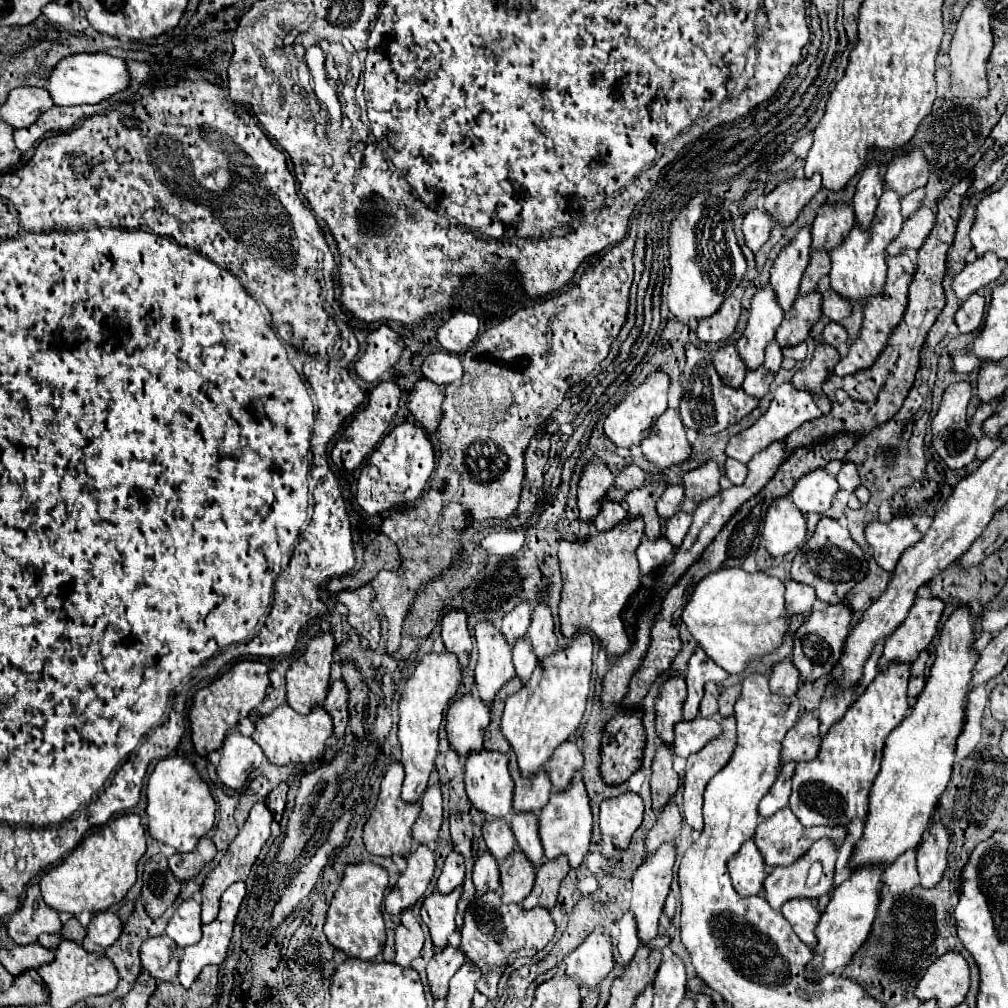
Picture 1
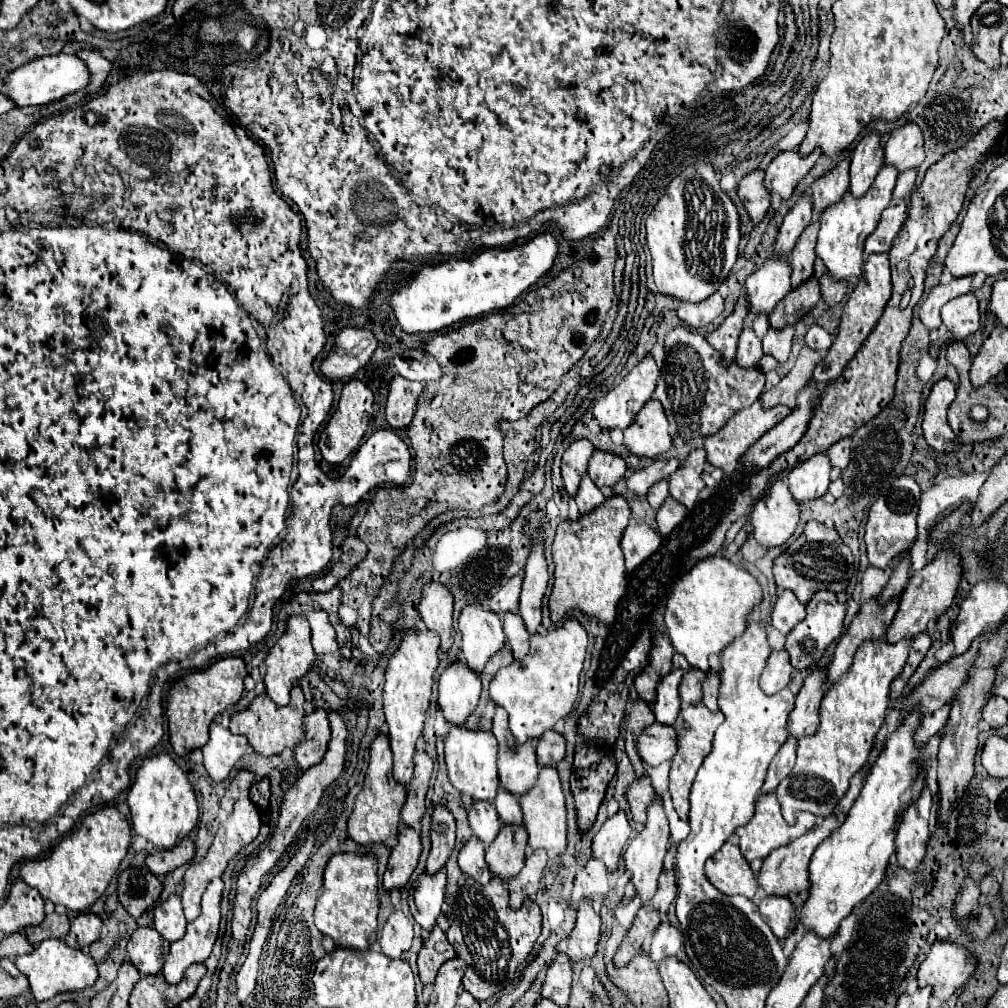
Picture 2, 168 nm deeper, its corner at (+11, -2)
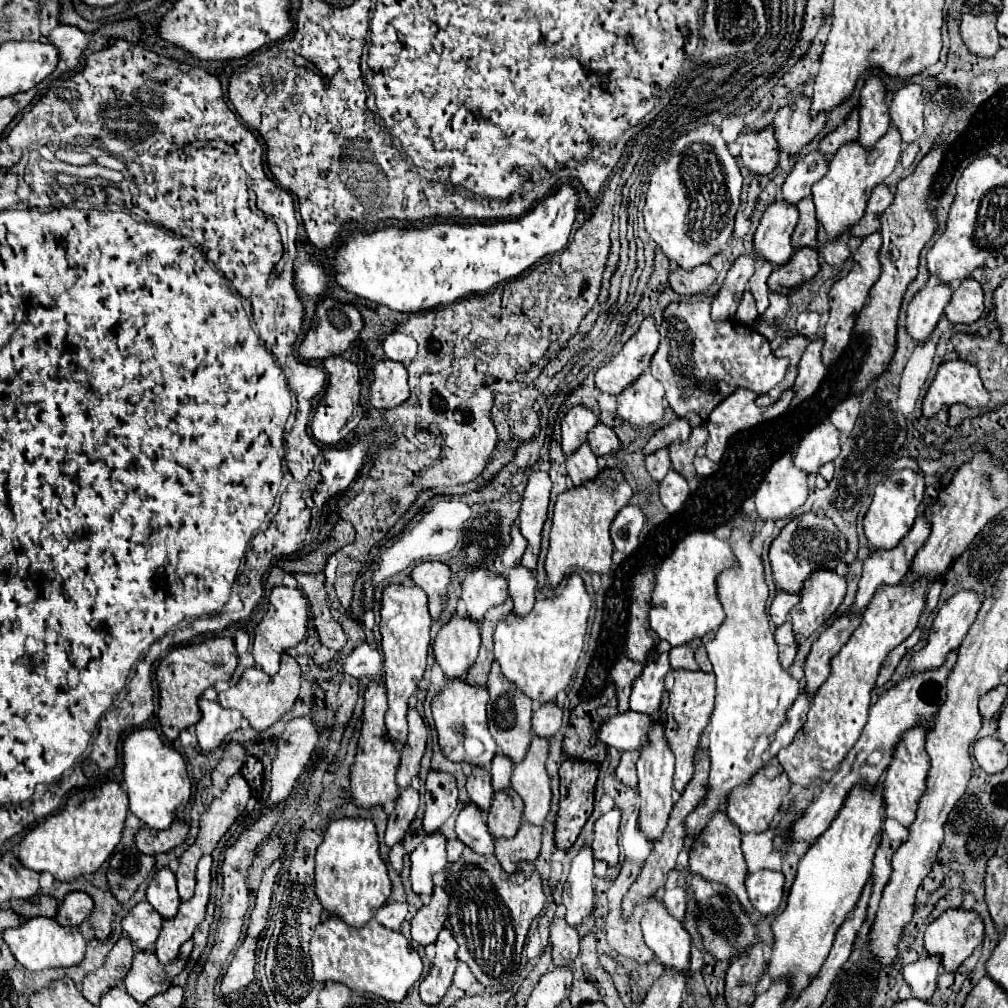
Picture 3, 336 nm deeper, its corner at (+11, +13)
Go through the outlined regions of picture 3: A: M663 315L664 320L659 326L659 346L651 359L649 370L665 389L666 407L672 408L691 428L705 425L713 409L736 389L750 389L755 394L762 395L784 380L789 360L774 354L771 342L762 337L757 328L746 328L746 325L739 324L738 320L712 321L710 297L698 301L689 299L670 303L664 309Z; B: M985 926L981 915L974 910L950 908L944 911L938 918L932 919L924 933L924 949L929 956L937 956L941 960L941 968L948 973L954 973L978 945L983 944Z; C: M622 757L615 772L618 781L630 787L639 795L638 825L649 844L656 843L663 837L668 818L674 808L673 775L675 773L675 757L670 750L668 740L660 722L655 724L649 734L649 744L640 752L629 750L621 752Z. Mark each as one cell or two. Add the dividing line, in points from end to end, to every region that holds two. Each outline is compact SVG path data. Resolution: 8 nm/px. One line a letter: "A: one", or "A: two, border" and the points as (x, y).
A: one
B: one
C: two, border (639, 752), (635, 763), (637, 791)

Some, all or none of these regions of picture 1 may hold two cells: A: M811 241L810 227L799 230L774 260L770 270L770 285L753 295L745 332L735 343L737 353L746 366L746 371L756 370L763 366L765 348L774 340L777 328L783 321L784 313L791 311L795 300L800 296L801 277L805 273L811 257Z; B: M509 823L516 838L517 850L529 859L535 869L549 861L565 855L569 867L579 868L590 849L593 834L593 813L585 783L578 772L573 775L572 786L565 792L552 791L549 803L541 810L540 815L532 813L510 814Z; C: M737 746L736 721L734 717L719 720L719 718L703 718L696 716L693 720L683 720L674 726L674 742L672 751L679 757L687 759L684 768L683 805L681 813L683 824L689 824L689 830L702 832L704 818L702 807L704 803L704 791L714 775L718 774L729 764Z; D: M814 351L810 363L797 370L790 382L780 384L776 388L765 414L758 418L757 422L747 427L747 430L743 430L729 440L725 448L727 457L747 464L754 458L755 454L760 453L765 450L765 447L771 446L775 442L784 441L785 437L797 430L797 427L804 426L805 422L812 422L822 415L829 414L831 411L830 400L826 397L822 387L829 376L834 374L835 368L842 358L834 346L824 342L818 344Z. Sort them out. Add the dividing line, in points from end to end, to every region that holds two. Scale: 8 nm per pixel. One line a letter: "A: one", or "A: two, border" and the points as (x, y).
A: two, border (770, 286), (776, 300), (783, 313)
B: two, border (538, 815), (537, 829), (545, 859)
C: two, border (720, 720), (721, 734), (686, 758)
D: two, border (790, 382), (800, 389), (805, 389), (811, 395), (814, 404), (822, 414)

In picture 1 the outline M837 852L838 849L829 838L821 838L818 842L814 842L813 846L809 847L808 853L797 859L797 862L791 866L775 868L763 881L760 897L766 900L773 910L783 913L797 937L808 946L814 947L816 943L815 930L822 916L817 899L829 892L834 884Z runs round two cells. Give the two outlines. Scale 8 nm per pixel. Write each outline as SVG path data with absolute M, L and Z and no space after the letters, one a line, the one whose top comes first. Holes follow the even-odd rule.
M821 838L818 842L814 842L809 847L808 853L802 855L801 859L791 864L791 866L779 866L771 872L765 881L763 881L763 889L760 892L762 897L773 910L781 910L785 902L799 897L818 899L826 892L831 890L833 886L833 874L837 860L838 849L834 847L834 843L829 838Z
M799 897L785 902L780 910L797 937L812 947L816 943L815 930L822 916L817 903L817 899Z

